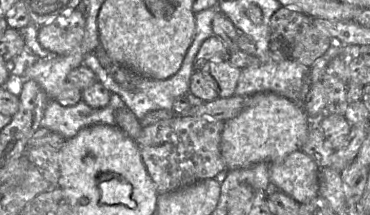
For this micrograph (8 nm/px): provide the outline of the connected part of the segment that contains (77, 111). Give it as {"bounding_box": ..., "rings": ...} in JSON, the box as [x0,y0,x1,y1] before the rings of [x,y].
{"bounding_box":[41,94,126,139],"rings":[[[111,94],[109,104],[101,109],[92,108],[84,101],[72,107],[60,105],[56,100],[47,103],[41,126],[70,139],[82,129],[92,125],[115,125],[115,111],[126,107],[118,94]]]}

